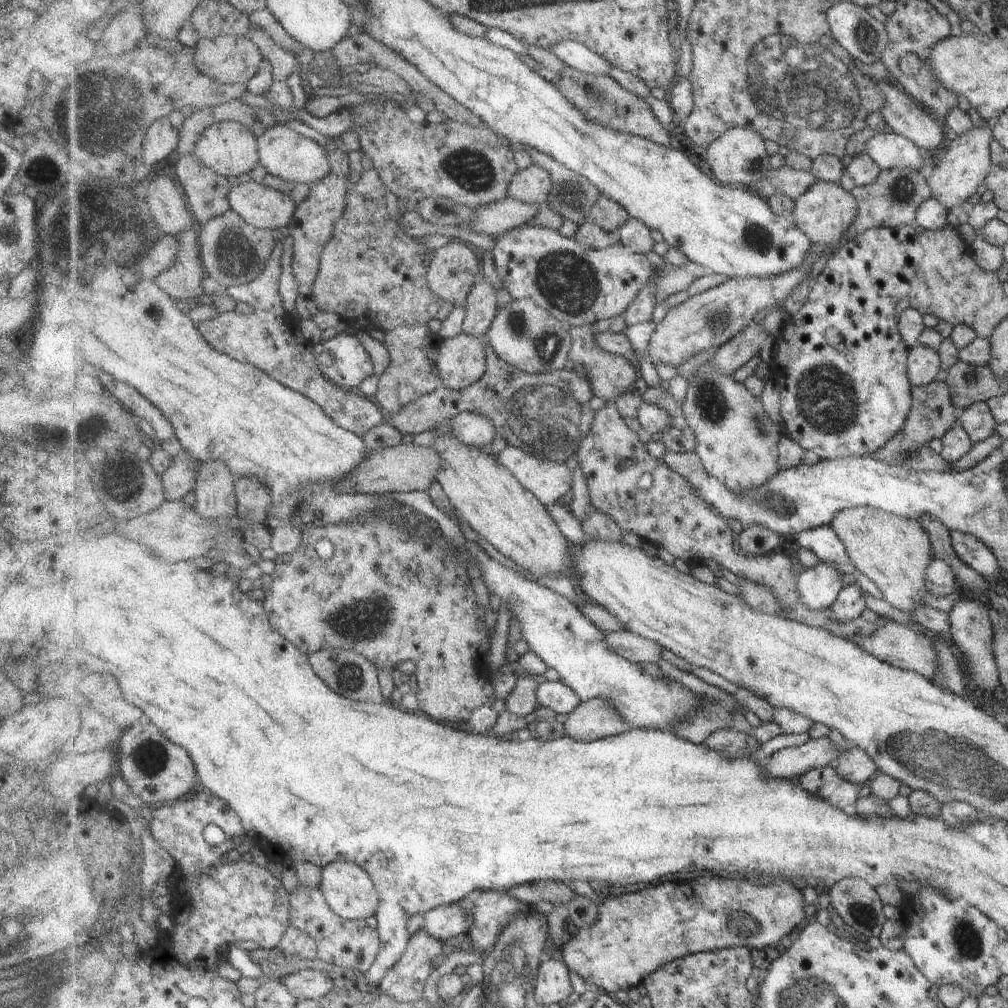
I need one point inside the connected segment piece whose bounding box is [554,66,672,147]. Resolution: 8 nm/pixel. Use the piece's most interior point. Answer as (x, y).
(605, 101)

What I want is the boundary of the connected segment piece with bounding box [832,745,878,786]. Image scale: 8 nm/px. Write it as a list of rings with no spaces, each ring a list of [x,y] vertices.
[[[849,745],[838,760],[834,760],[832,766],[836,766],[840,776],[844,776],[846,780],[850,780],[850,782],[860,786],[866,780],[870,780],[878,771],[870,756],[866,756],[860,748],[851,745]]]

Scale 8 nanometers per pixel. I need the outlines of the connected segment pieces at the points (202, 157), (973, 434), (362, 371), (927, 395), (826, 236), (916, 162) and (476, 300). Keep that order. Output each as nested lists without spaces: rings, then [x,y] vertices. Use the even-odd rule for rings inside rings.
[[[222,122],[210,126],[196,144],[196,156],[204,166],[224,177],[250,174],[261,163],[259,140],[254,132],[238,122]]]
[[[986,401],[964,408],[958,422],[973,443],[982,442],[993,436],[997,426]]]
[[[351,327],[327,342],[317,343],[316,356],[323,374],[348,391],[359,391],[366,378],[376,376],[372,356]]]
[[[932,382],[926,386],[916,386],[913,389],[914,407],[911,416],[907,417],[907,423],[900,432],[896,432],[896,436],[888,440],[885,447],[875,453],[876,460],[886,462],[908,468],[908,458],[914,456],[916,452],[923,450],[924,446],[929,446],[932,439],[942,438],[955,425],[954,404],[950,400],[950,392],[948,386],[944,382]]]
[[[820,181],[797,201],[795,224],[808,234],[811,241],[838,248],[847,239],[852,224],[860,218],[859,201],[846,188],[832,182]]]
[[[879,133],[866,142],[868,154],[881,170],[914,168],[921,172],[926,169],[924,151],[914,141],[898,133]]]
[[[480,277],[468,300],[466,310],[464,332],[478,336],[478,338],[488,337],[499,316],[496,288],[492,286],[492,282],[488,278]]]

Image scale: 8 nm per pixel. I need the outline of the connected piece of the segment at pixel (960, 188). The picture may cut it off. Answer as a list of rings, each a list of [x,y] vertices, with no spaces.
[[[972,126],[962,136],[950,136],[946,142],[946,154],[940,164],[930,168],[926,174],[926,184],[932,192],[932,198],[938,200],[947,212],[958,212],[960,206],[974,196],[977,188],[987,179],[990,168],[990,142],[992,140],[991,126]]]

